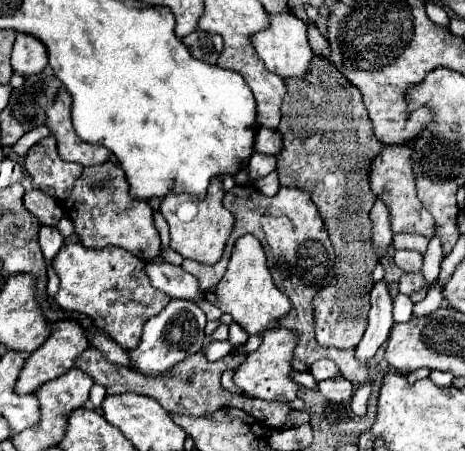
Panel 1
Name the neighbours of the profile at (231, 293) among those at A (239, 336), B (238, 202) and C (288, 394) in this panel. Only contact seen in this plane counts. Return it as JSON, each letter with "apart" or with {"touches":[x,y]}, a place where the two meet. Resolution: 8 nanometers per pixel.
{"A":{"touches":[241,328]},"B":{"touches":[278,288]},"C":{"touches":[269,329]}}

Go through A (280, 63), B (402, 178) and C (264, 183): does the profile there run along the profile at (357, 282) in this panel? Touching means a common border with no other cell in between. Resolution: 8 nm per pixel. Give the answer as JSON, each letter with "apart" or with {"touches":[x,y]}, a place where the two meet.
{"A":{"touches":[305,75]},"B":{"touches":[371,165]},"C":{"touches":[278,177]}}

